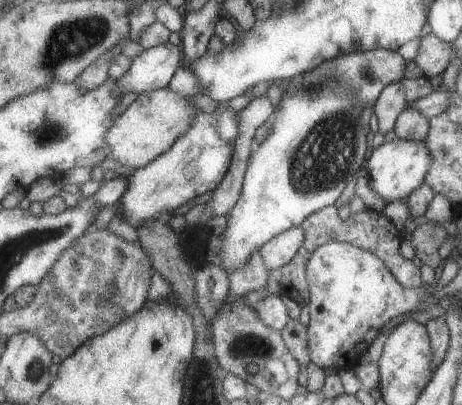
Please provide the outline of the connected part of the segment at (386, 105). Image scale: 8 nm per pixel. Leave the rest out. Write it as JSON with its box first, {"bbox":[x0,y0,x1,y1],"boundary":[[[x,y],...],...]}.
{"bbox":[373,81,407,136],"boundary":[[[400,81],[387,84],[374,102],[373,113],[377,116],[378,132],[383,136],[393,130],[395,120],[402,110],[407,108]]]}

